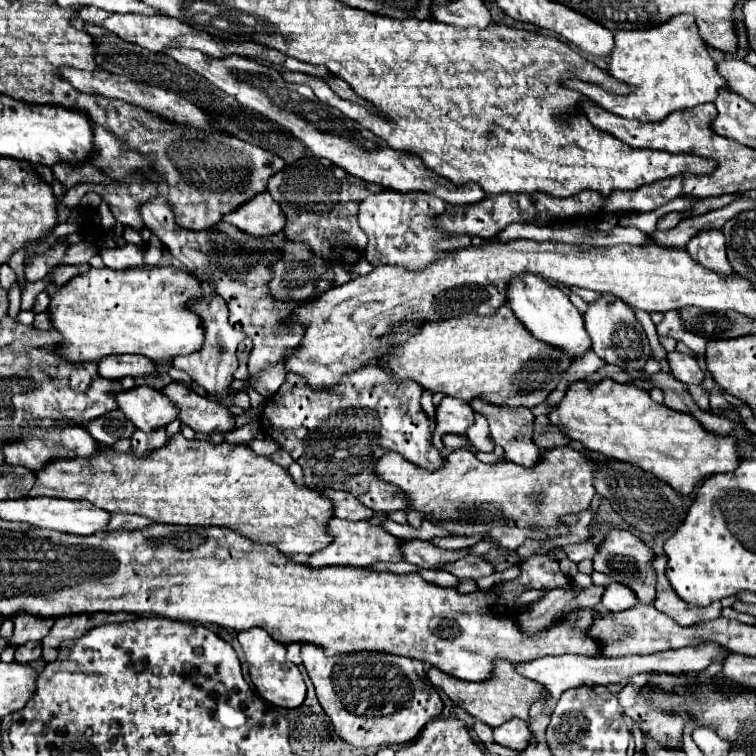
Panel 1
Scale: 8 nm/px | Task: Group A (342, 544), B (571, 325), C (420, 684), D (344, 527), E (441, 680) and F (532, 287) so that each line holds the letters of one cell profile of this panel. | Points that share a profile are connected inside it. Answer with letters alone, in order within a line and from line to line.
A D
B F
C
E

